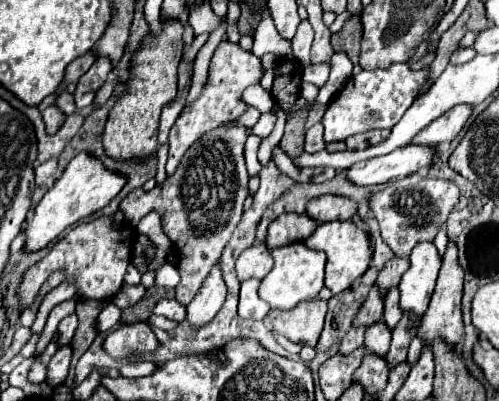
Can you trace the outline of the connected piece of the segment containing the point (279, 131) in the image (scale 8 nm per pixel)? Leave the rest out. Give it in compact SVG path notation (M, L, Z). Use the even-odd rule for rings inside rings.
M275 105L275 111L277 111L277 123L275 123L275 131L273 131L271 139L273 139L273 143L279 143L279 139L283 135L283 127L285 127L285 113L281 111L279 105Z

